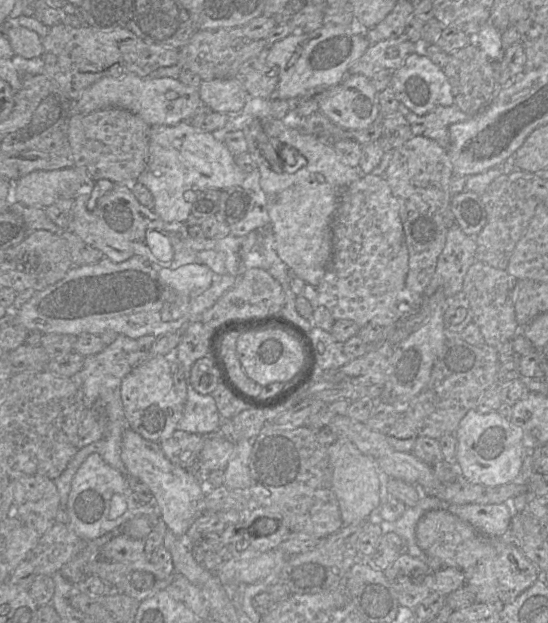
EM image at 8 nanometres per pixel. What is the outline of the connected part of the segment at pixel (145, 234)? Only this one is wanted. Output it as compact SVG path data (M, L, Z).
M79 168L79 174L83 184L74 200L72 221L66 231L74 233L115 263L124 262L134 255L143 256L153 263L172 260L173 248L170 239L164 235L164 231L170 230L170 224L143 206L134 196L131 185L113 184L106 179L95 184L84 168Z

